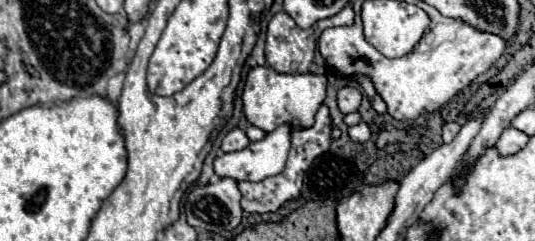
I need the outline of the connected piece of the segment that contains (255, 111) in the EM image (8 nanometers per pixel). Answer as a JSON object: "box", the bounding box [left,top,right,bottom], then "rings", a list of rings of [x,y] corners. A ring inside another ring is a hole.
{"box":[243,67,327,133],"rings":[[[253,67],[247,75],[245,87],[243,87],[243,113],[247,121],[265,133],[273,131],[281,123],[289,123],[293,129],[299,127],[311,127],[313,117],[319,109],[319,105],[325,99],[325,87],[327,87],[327,75],[281,75],[273,71],[271,67]]]}

